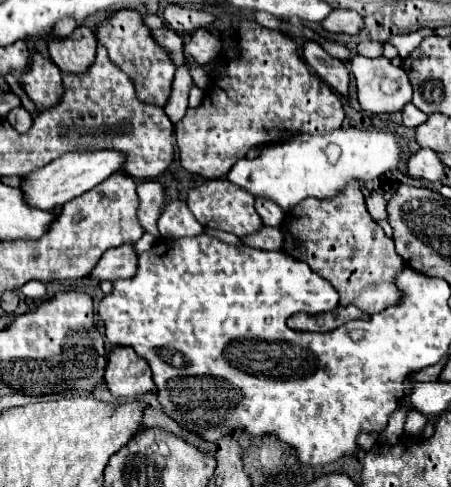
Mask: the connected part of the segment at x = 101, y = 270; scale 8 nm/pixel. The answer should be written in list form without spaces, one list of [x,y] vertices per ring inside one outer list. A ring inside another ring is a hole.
[[[128,242],[124,246],[106,250],[90,276],[100,282],[132,278],[136,274],[136,264],[138,264],[138,252],[134,248],[134,242]]]

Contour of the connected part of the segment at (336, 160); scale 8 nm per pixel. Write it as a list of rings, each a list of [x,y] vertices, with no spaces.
[[[340,128],[326,136],[300,134],[284,144],[266,146],[258,158],[238,160],[228,172],[228,180],[254,196],[266,196],[284,210],[290,210],[296,206],[296,202],[302,202],[308,196],[330,198],[352,178],[372,180],[390,168],[398,168],[398,164],[402,164],[406,158],[408,156],[400,152],[398,138],[390,132]]]

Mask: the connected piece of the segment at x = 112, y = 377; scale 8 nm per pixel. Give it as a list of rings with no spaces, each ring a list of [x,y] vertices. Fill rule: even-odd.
[[[116,346],[108,354],[108,366],[104,380],[114,398],[140,398],[154,390],[152,370],[144,358],[140,358],[132,346]]]

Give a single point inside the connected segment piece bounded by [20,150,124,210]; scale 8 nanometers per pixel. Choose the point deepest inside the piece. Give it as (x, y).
(73, 174)

